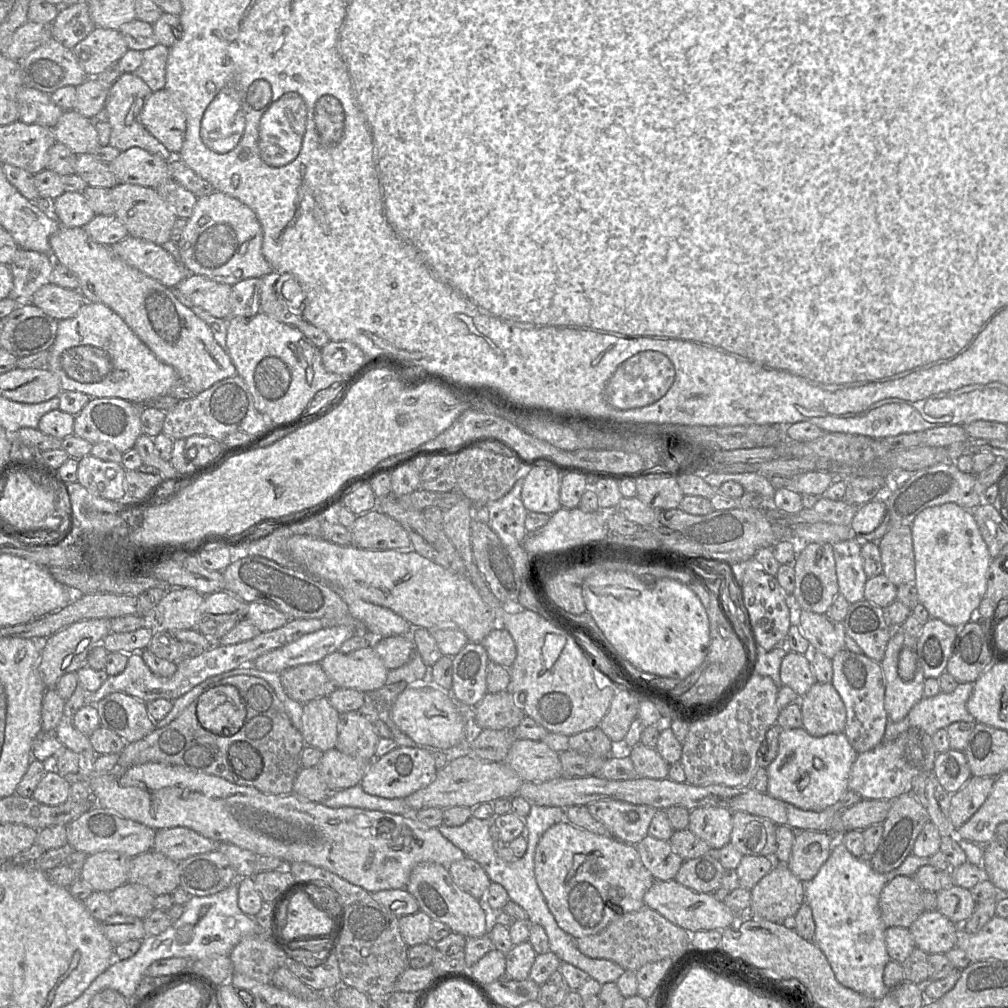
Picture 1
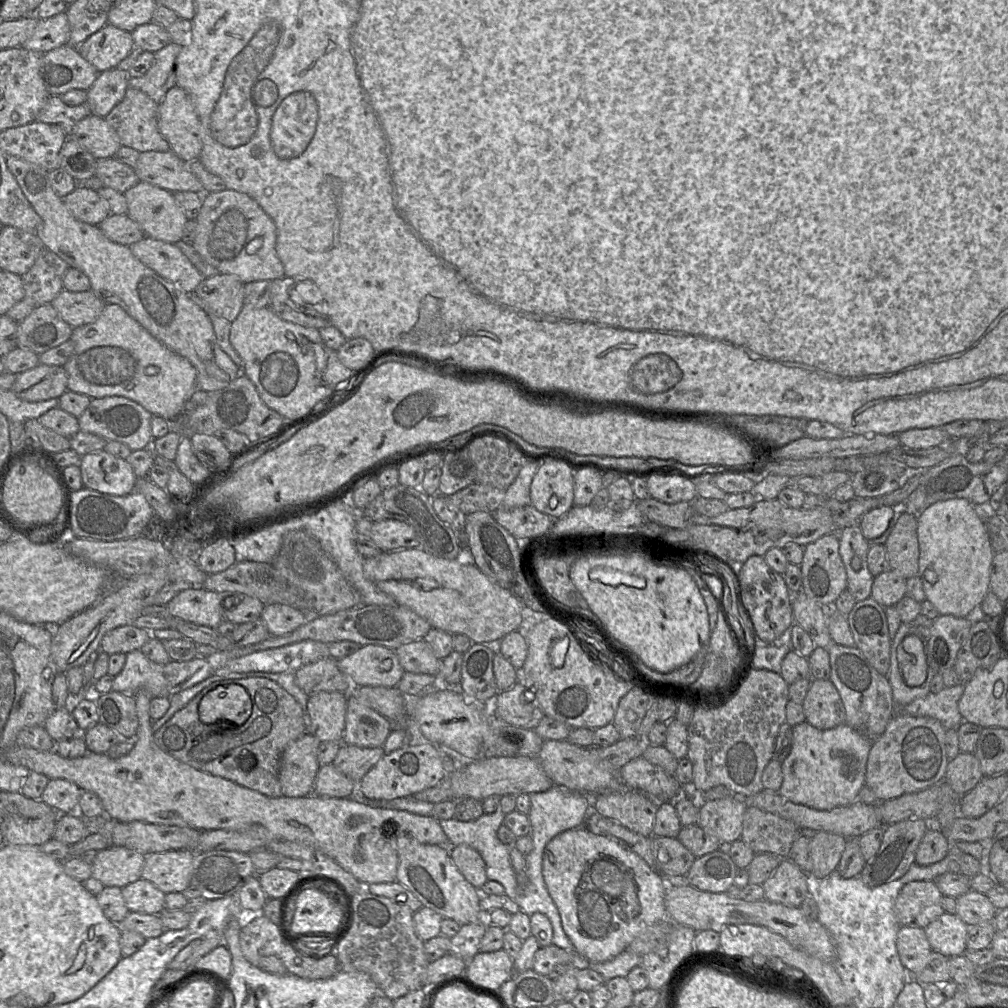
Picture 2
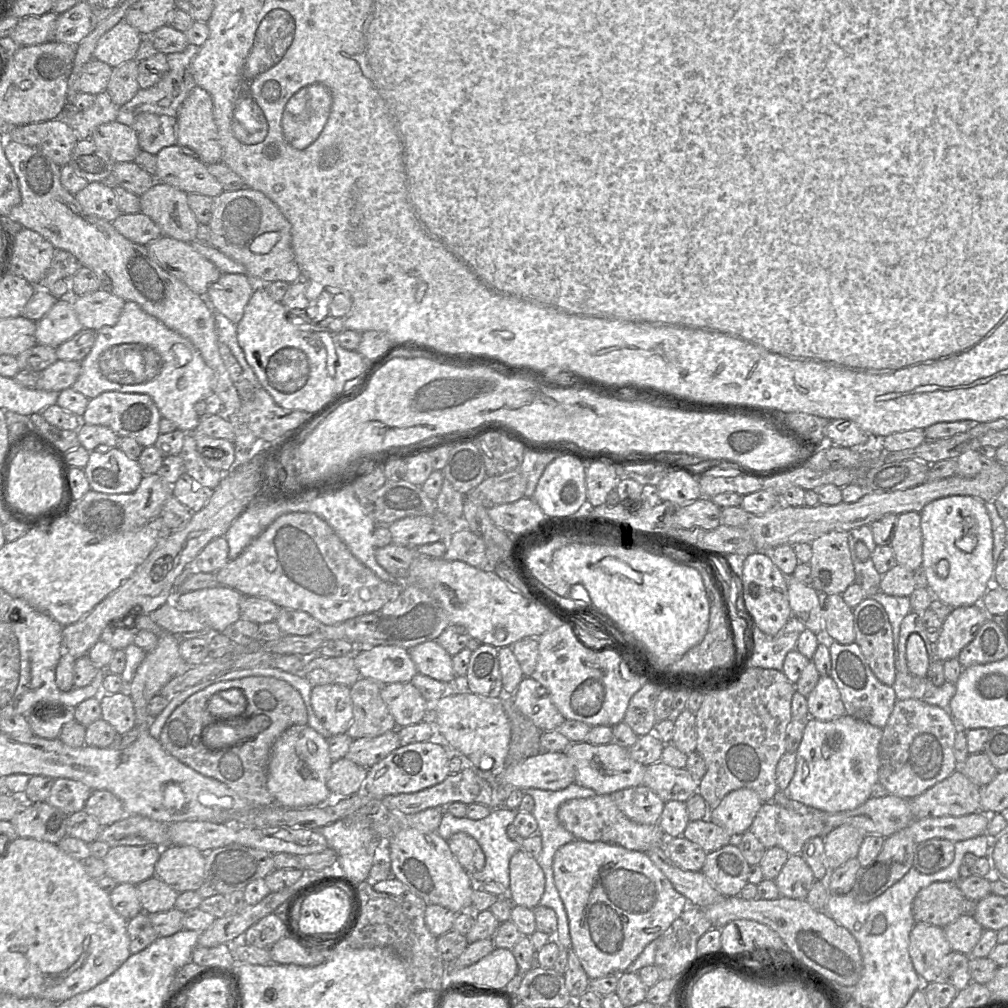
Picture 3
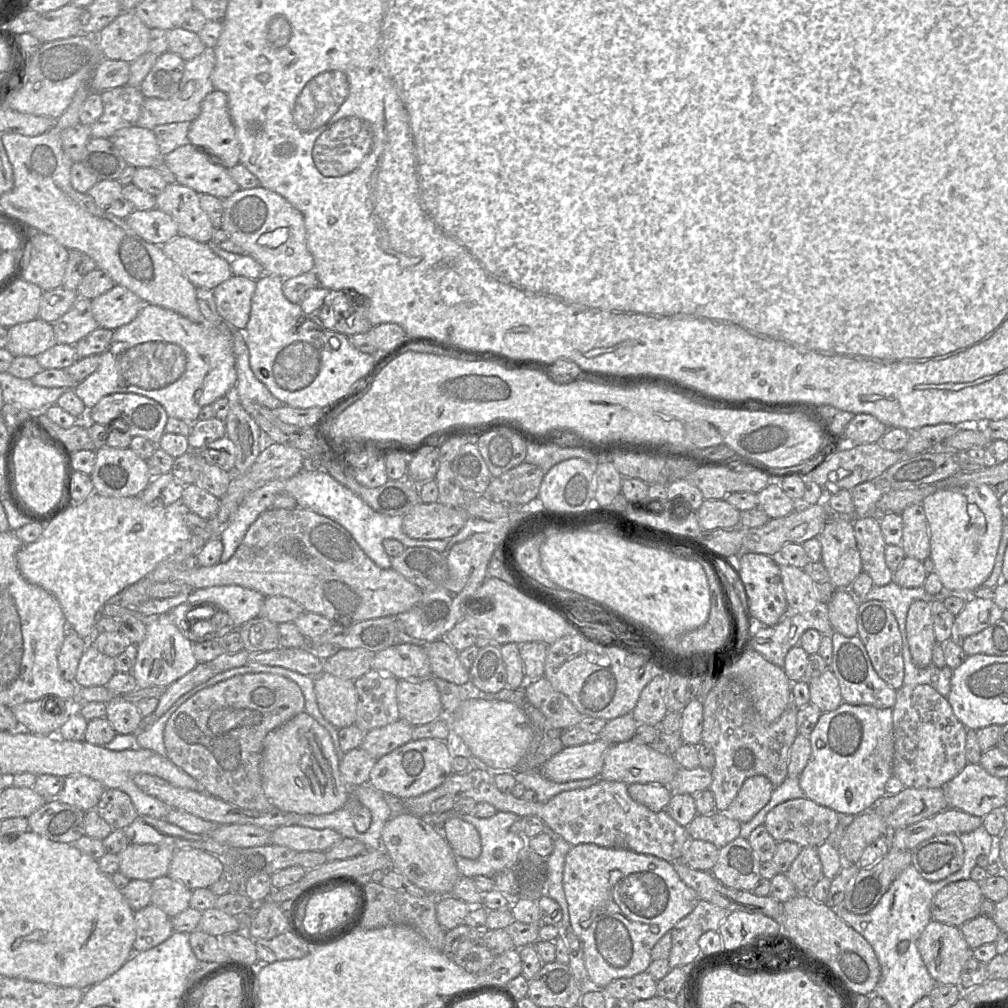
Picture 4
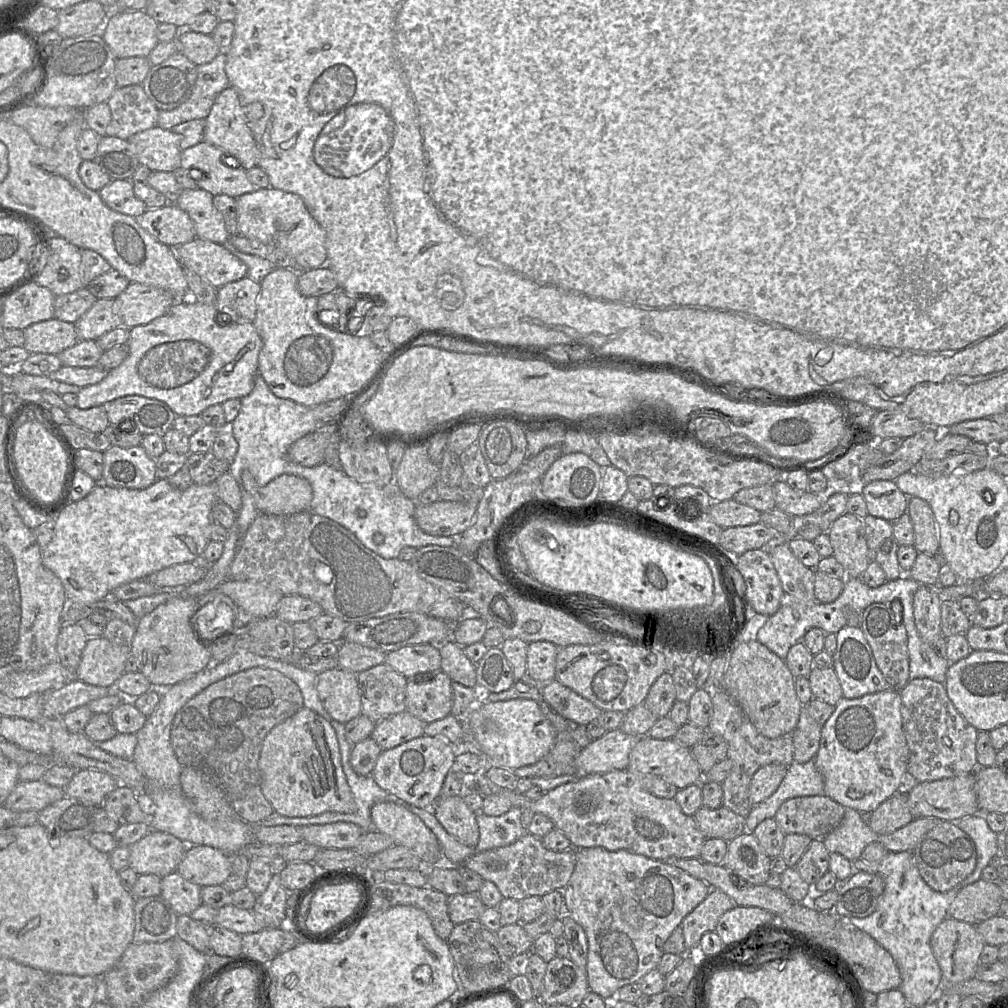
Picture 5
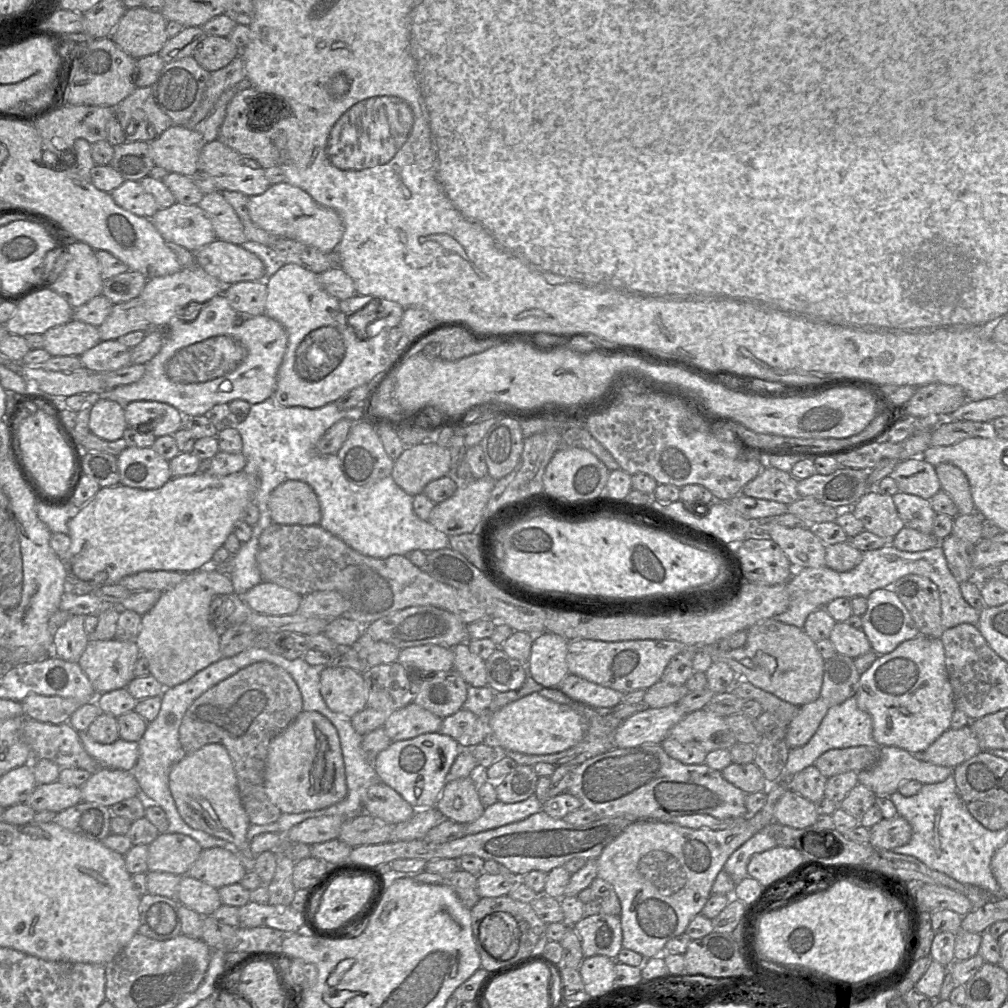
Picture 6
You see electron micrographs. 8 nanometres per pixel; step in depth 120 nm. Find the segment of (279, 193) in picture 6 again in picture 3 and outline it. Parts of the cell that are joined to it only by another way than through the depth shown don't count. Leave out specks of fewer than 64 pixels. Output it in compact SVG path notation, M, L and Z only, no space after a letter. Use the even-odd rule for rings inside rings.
M245 187L240 190L223 191L213 198L212 217L207 224L211 231L210 245L229 258L241 263L255 283L284 281L292 284L301 279L292 248L291 226L278 207L262 192Z

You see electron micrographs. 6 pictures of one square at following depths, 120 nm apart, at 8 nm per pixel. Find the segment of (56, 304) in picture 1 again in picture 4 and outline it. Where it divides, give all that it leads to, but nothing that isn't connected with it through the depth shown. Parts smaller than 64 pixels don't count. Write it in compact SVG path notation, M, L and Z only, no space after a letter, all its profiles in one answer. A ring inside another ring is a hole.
M120 285L92 299L91 304L99 328L111 330L130 323L145 305L135 293Z

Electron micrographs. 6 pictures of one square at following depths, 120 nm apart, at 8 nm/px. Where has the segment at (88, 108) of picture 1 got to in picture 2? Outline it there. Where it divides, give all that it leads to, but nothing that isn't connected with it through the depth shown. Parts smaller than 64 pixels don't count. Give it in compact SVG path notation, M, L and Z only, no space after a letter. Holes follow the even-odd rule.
M118 68L100 72L87 90L87 100L91 114L105 117L125 96L129 87L128 73Z

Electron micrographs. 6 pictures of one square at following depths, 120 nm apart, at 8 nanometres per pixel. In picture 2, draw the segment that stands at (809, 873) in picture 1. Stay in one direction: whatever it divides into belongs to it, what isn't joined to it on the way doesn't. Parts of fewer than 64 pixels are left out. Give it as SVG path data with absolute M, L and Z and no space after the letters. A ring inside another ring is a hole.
M816 832L809 842L809 855L812 860L810 877L819 881L837 869L847 839L830 832Z

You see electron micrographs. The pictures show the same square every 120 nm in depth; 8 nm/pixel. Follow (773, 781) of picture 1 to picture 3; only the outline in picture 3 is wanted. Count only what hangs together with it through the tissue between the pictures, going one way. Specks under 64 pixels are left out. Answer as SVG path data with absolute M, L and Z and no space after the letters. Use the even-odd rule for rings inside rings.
M848 714L828 722L809 716L796 750L794 776L783 792L792 800L828 813L856 809L871 798L872 788L879 781L882 735L883 729Z

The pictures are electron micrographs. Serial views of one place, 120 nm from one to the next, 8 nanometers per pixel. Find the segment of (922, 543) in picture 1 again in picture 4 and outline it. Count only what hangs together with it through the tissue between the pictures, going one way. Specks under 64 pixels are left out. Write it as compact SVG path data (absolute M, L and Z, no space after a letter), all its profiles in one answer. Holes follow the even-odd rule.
M967 485L940 489L928 495L921 504L929 524L930 558L944 590L974 593L988 579L994 568L1004 526L999 497L988 485Z

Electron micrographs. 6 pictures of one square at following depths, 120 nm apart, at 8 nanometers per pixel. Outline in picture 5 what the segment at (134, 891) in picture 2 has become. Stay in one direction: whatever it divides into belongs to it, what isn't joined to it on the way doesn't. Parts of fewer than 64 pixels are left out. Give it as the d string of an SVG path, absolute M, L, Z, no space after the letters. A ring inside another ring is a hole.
M176 871L162 877L161 894L177 915L190 915L201 904L201 886L183 878Z

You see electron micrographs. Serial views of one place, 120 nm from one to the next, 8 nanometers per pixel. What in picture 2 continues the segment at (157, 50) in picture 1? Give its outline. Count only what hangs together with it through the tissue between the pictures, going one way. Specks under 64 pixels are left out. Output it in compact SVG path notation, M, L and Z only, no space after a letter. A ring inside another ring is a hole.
M171 42L154 52L150 69L140 78L129 78L130 86L144 92L157 104L161 103L168 90L176 85L175 62L181 48Z

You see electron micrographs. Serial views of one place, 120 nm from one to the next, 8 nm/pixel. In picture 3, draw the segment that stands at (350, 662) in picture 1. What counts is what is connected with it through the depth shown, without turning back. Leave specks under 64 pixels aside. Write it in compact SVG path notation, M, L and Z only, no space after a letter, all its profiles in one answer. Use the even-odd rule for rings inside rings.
M377 645L373 647L357 647L354 653L355 665L362 678L370 678L382 685L391 683L409 683L418 673L409 650L395 645Z

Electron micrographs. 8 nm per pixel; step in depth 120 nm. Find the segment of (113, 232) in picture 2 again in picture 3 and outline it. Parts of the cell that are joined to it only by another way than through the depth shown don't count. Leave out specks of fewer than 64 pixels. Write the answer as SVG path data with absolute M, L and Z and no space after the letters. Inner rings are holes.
M142 212L121 214L111 223L121 235L137 244L147 245L162 236L156 223Z

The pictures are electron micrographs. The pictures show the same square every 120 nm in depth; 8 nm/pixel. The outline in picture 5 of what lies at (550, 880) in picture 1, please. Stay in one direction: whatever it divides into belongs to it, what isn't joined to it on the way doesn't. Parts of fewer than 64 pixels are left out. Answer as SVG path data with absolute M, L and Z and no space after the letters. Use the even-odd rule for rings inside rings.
M602 847L577 848L574 871L562 890L567 914L570 915L585 931L588 941L586 976L589 990L605 1000L615 1000L615 993L623 986L636 983L650 970L655 969L663 953L663 945L673 930L679 926L684 917L695 909L708 895L711 887L666 861L654 860L626 850L609 851Z

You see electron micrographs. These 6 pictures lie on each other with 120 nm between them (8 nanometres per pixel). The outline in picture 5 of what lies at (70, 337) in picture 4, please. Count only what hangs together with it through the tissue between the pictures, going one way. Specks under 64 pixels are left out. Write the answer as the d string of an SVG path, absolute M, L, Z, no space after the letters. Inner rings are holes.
M97 299L74 324L78 339L96 341L105 333L122 326L122 321L114 312L113 306L114 299Z

